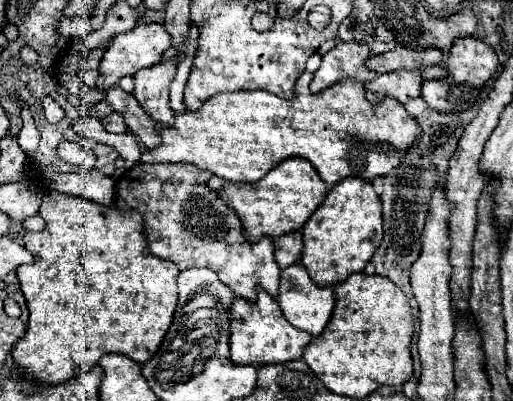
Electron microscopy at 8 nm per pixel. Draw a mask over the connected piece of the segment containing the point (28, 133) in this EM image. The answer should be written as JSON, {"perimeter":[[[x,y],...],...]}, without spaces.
{"perimeter":[[[22,104],[22,120],[24,120],[24,128],[22,132],[18,134],[18,144],[22,146],[24,152],[32,152],[34,148],[38,148],[38,142],[40,142],[40,134],[36,130],[36,124],[32,120],[32,114],[28,110],[26,104]]]}

